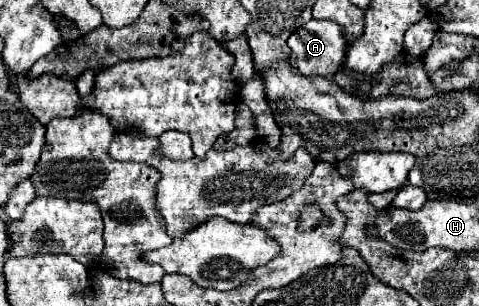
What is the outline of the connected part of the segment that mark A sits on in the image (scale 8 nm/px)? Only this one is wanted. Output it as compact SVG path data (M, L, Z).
M309 20L289 36L287 44L303 76L323 78L331 78L341 68L347 48L341 28L329 20Z

